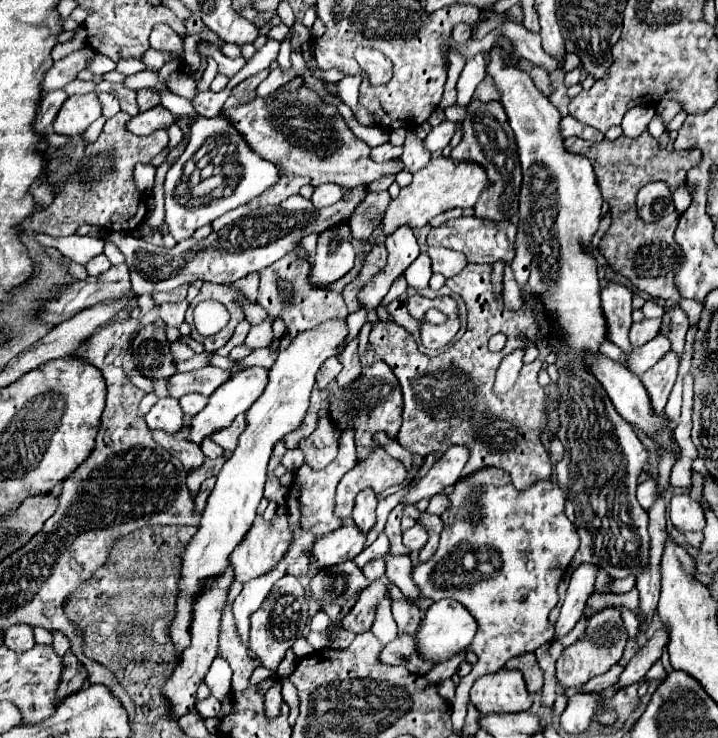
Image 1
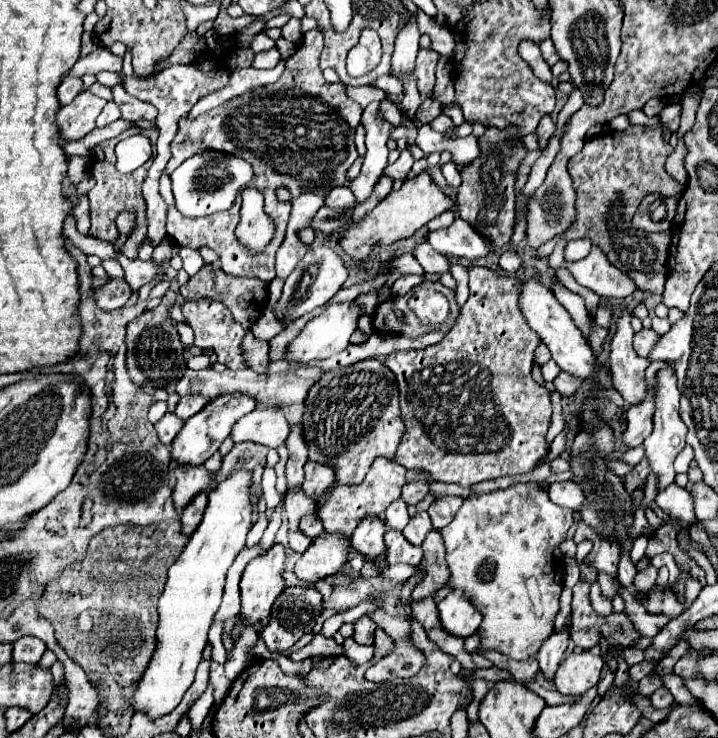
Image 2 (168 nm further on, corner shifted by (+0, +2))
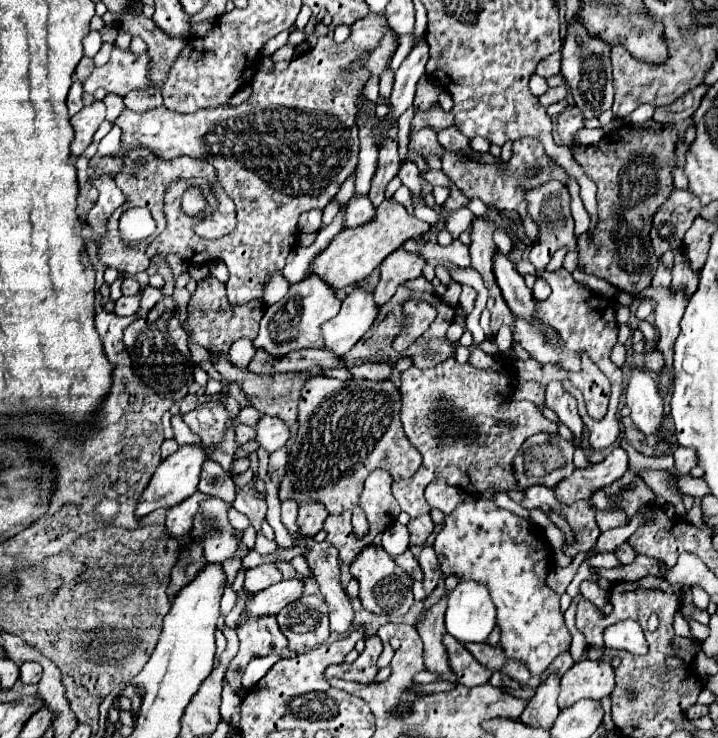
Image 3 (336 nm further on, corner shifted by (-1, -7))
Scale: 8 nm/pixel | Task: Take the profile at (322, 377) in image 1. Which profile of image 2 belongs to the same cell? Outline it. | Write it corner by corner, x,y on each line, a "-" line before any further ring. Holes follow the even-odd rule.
300,367
300,369
290,369
284,373
270,373
262,375
252,369
238,369
230,371
226,369
224,373
216,373
212,369
200,369
200,371
186,371
184,377
176,383
176,393
178,395
204,395
208,399
214,399
222,393
246,393
258,399
258,403
266,407
286,407
290,403
302,403
310,391
310,387
318,381
318,375
322,375
322,369
318,367

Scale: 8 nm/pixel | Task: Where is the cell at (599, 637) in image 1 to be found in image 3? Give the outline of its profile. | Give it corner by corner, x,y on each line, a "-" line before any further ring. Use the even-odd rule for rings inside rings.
581,660
561,678
559,708
569,708
583,698
603,700
615,688
615,670
607,660

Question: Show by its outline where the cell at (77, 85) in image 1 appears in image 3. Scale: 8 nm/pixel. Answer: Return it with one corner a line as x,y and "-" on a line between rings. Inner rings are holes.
109,94
105,98
105,106
107,106
107,120
113,124
117,120
117,116
125,110
125,104
123,104
123,98
115,96
115,94

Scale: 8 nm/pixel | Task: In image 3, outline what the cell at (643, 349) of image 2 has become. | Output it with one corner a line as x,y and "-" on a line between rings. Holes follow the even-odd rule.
657,350
647,352
647,354
645,354
645,364
647,364
647,370
649,370
649,372
659,372
659,370
663,368
663,364
665,364
663,354
657,352

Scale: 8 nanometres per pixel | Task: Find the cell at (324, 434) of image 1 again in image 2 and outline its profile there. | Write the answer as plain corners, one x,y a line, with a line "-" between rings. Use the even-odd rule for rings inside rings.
306,461
304,465
304,485
302,489
306,491
308,497
318,499
326,487
334,483
334,469
326,467
324,463
314,463
314,461

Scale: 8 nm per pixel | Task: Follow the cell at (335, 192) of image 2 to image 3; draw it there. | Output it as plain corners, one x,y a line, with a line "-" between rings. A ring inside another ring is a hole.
367,196
349,200
347,210
345,210
345,220
347,220
349,228
369,224
373,218
375,218
375,206
371,204
371,200

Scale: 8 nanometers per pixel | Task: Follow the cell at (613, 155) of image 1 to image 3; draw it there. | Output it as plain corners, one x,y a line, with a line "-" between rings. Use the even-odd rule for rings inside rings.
649,120
645,124
625,124
621,128
615,128
607,132
597,144
579,148
573,146
573,156
585,170
585,174
597,184
597,202
599,202
599,224
595,228
593,238
587,238
585,234
579,238
579,266
597,278
607,280
619,290
625,290
629,294
639,294
645,288
649,288
651,278
657,270
657,256
651,248
647,228
651,228
651,220
655,212
663,206
667,196
673,190
673,168
675,168
675,144
677,134
671,124
657,124
655,120

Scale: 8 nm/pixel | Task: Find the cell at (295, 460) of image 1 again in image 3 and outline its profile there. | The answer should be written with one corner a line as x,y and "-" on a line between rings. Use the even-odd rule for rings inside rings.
261,416
255,428
257,428
257,442
267,452
275,452
281,446
285,446
291,436
289,426
281,418
275,418
275,416

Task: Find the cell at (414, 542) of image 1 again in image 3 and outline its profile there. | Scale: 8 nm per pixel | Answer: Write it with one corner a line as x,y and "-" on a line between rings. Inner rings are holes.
423,514
423,516
411,518
407,528
409,528
409,534
411,534
411,544
419,546
419,544
425,544
427,536
433,532
433,520
431,520
429,514

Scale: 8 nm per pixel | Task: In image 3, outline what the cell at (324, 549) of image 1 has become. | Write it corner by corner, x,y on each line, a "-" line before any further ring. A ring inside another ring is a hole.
297,578
281,580
279,584
273,584
253,596
253,600
247,604
247,616
249,618
261,618
261,616
275,616
281,608
285,608
289,602
297,600
303,592
303,582

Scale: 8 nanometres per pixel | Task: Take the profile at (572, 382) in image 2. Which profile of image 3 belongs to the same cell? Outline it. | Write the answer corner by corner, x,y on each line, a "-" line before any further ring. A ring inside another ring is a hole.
551,382
547,384
547,398
545,398
547,408
551,408
559,420
573,432
573,442
577,448
581,448
581,440
583,440
583,422
581,416
577,414
577,404
575,398
565,392
565,388
561,386
561,382

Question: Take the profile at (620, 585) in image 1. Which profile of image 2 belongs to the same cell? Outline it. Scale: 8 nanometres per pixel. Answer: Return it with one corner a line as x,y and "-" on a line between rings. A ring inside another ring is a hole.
650,567
650,569
646,569
646,571
642,571
642,573
636,573
636,577
634,577
634,587
638,589
638,591
650,591
654,585
656,585
656,577
658,577
658,569
656,567

